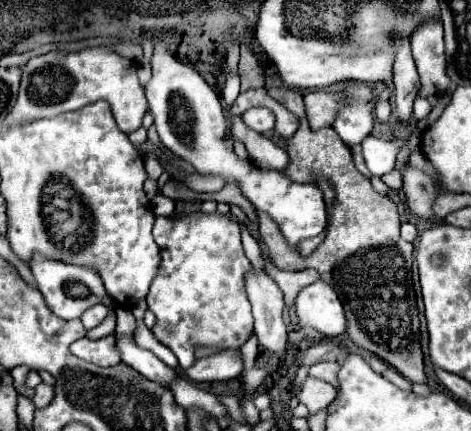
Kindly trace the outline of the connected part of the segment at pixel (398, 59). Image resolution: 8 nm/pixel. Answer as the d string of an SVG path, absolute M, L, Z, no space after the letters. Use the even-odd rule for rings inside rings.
M406 37L398 39L396 43L392 81L394 81L396 113L402 125L406 125L412 119L412 101L418 91L418 71L410 53L410 41Z

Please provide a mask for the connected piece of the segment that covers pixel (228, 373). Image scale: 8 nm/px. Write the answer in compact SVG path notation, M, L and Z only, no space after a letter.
M226 349L218 351L210 357L198 359L190 369L184 373L192 381L228 381L242 373L244 359L238 349Z

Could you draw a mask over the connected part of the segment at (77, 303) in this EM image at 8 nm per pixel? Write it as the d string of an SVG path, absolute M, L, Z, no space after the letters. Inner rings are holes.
M34 255L34 263L30 269L32 269L34 279L38 281L38 289L44 295L48 309L62 319L78 319L88 307L102 303L102 299L106 297L106 289L102 285L102 279L98 277L98 273L94 273L88 267L66 265L60 261L46 259L42 255Z

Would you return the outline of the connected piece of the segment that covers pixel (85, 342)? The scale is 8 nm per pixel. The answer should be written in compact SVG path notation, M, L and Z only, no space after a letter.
M108 335L104 339L78 339L70 345L70 351L88 361L88 363L94 363L98 367L112 367L112 365L118 365L120 363L120 357L114 349L114 335Z

